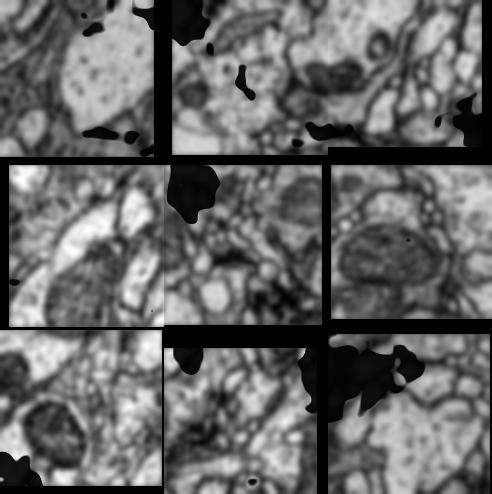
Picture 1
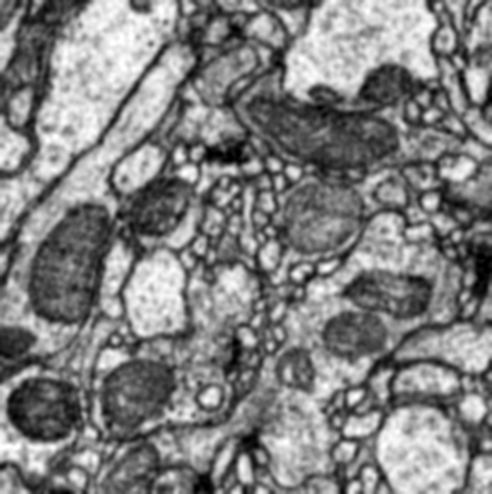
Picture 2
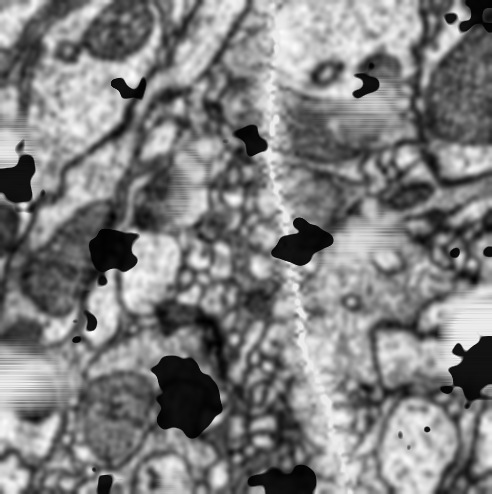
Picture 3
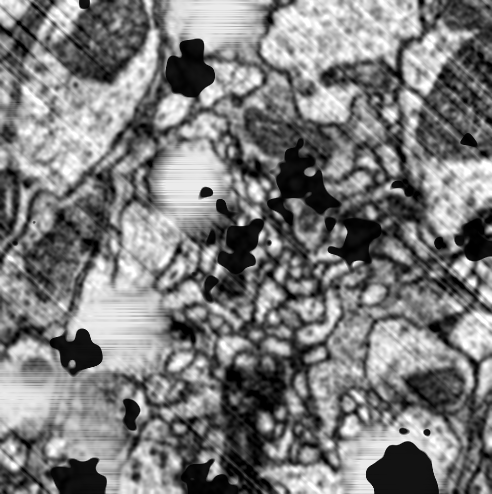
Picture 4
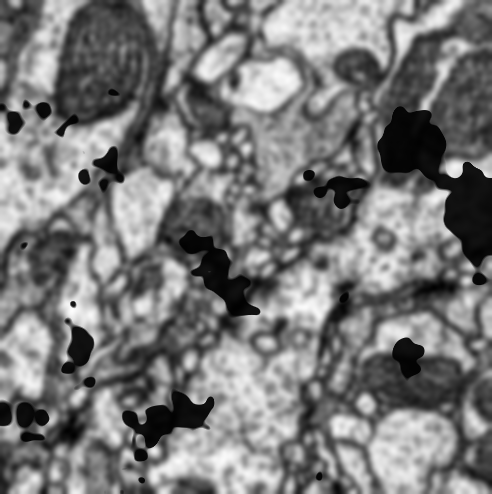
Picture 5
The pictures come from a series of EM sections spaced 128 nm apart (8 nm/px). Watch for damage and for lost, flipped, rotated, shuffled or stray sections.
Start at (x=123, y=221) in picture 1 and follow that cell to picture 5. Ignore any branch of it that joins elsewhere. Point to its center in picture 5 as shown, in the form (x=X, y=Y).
(x=222, y=56)

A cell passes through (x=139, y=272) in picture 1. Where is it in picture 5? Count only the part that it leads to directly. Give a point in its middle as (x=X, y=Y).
(x=79, y=315)

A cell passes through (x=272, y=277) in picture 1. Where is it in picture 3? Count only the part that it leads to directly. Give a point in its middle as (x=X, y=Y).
(x=262, y=268)

